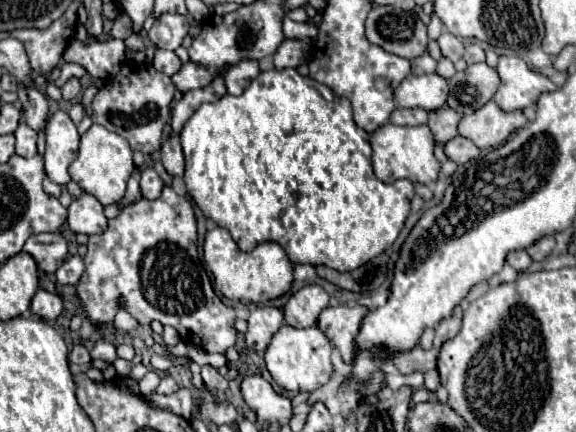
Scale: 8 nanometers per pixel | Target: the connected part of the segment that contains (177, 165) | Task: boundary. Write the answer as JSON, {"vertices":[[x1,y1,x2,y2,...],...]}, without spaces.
{"vertices":[[172,134,162,144,162,164,170,176,182,176,184,174,184,154,180,146,180,138]]}

